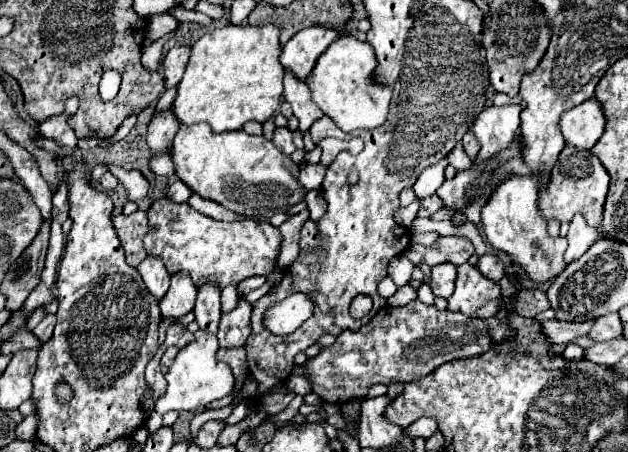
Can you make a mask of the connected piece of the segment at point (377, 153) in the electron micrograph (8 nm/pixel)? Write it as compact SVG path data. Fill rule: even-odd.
M329 116L319 118L311 126L311 138L315 144L327 136L335 136L341 140L359 136L363 138L365 148L357 156L351 156L345 150L339 152L333 164L327 168L321 186L323 196L327 200L327 212L317 222L323 240L319 248L315 248L313 252L301 252L297 264L293 262L289 266L281 284L273 290L275 302L291 296L293 292L307 292L311 298L315 296L315 304L319 308L315 308L313 316L289 336L271 334L261 324L265 314L263 308L253 308L253 332L245 344L245 350L249 372L259 382L259 396L267 394L277 386L283 386L295 366L295 356L303 352L307 346L315 344L321 334L337 336L347 328L357 330L363 324L367 324L365 318L355 320L349 316L349 304L357 294L367 294L373 298L371 310L379 310L387 304L387 300L377 294L377 284L387 276L389 260L393 256L403 254L411 242L409 230L393 220L395 210L399 210L397 198L403 188L413 188L413 184L419 178L419 170L391 170L391 166L387 166L387 154L391 154L391 130L395 130L395 118L391 118L391 122L383 122L383 126L379 128L357 130L349 136L343 130L339 130L339 126L335 126L335 122ZM353 170L359 176L357 184L349 182L349 174Z

